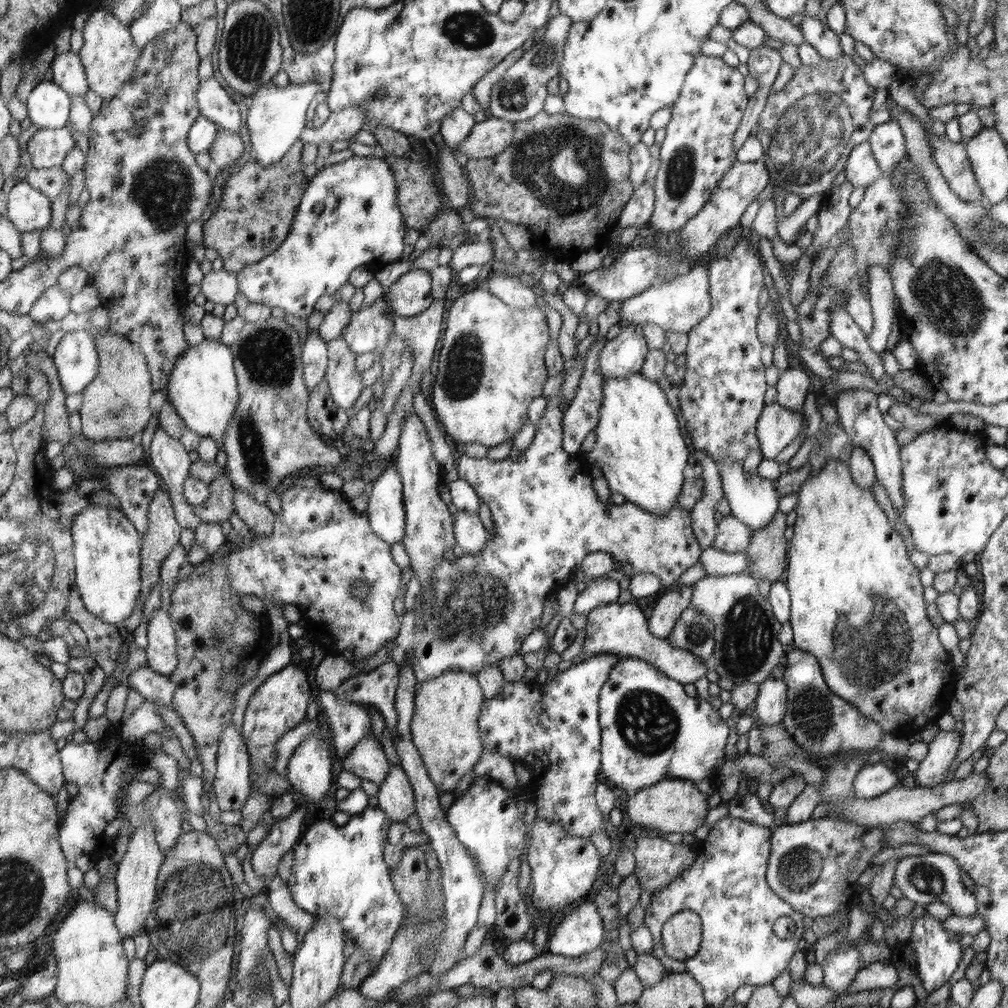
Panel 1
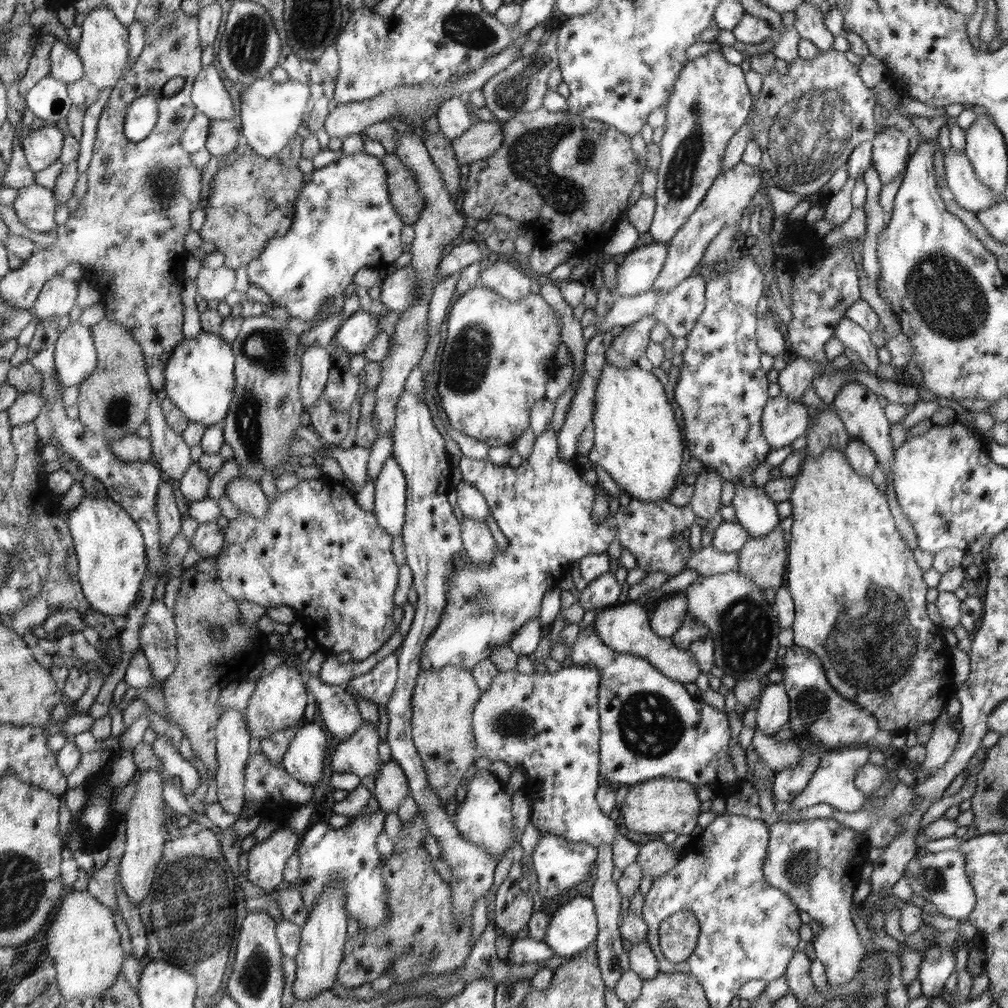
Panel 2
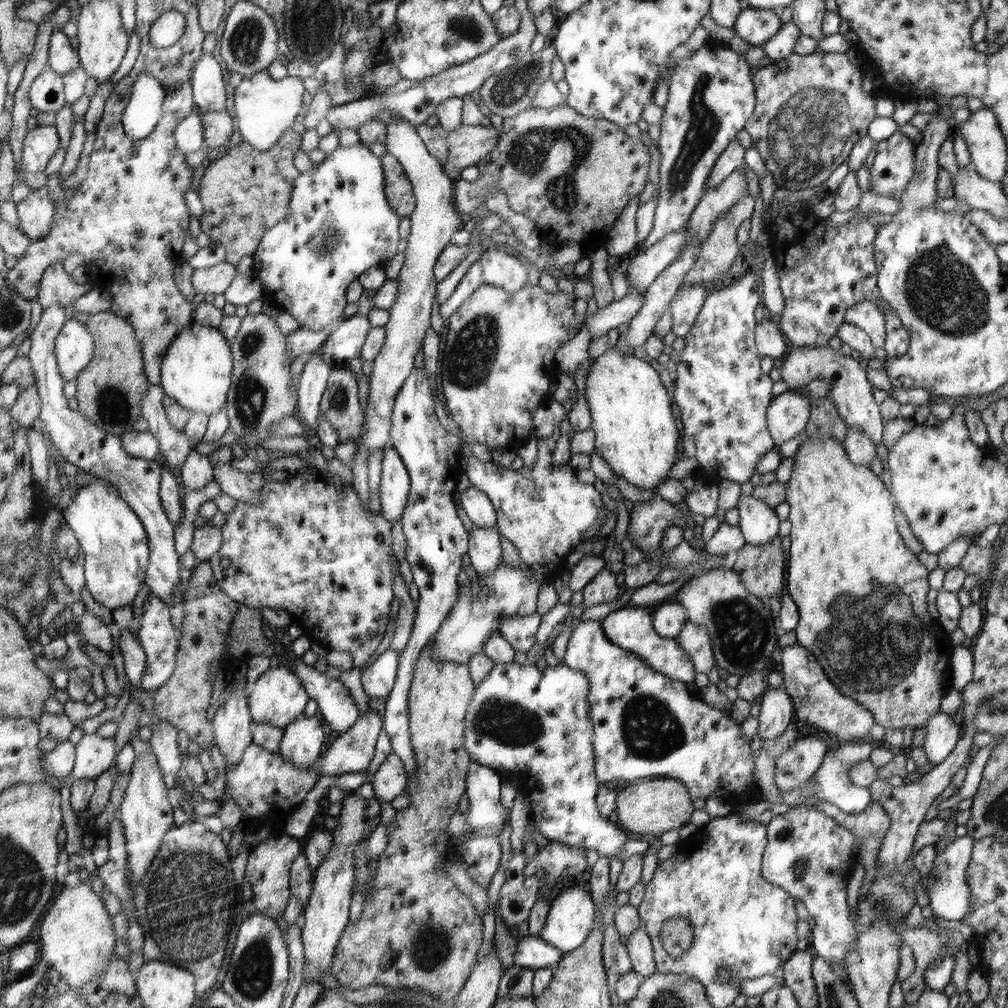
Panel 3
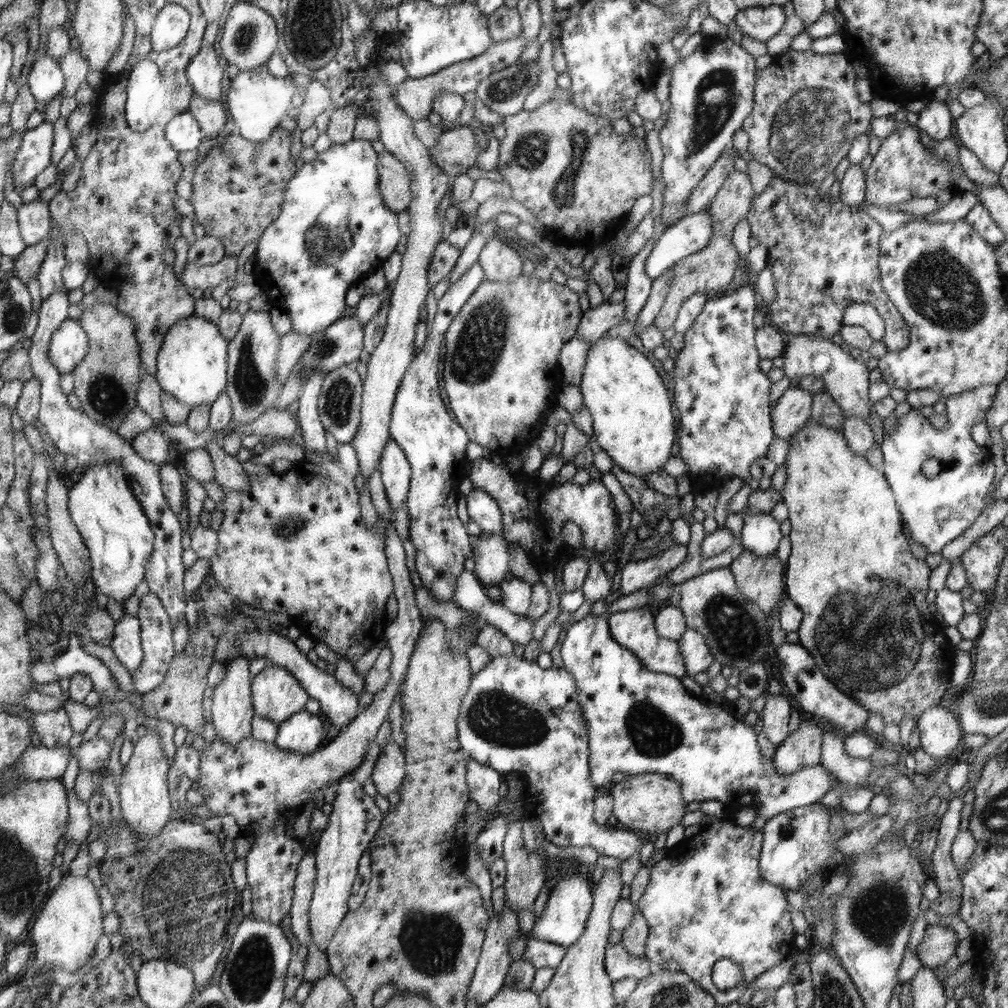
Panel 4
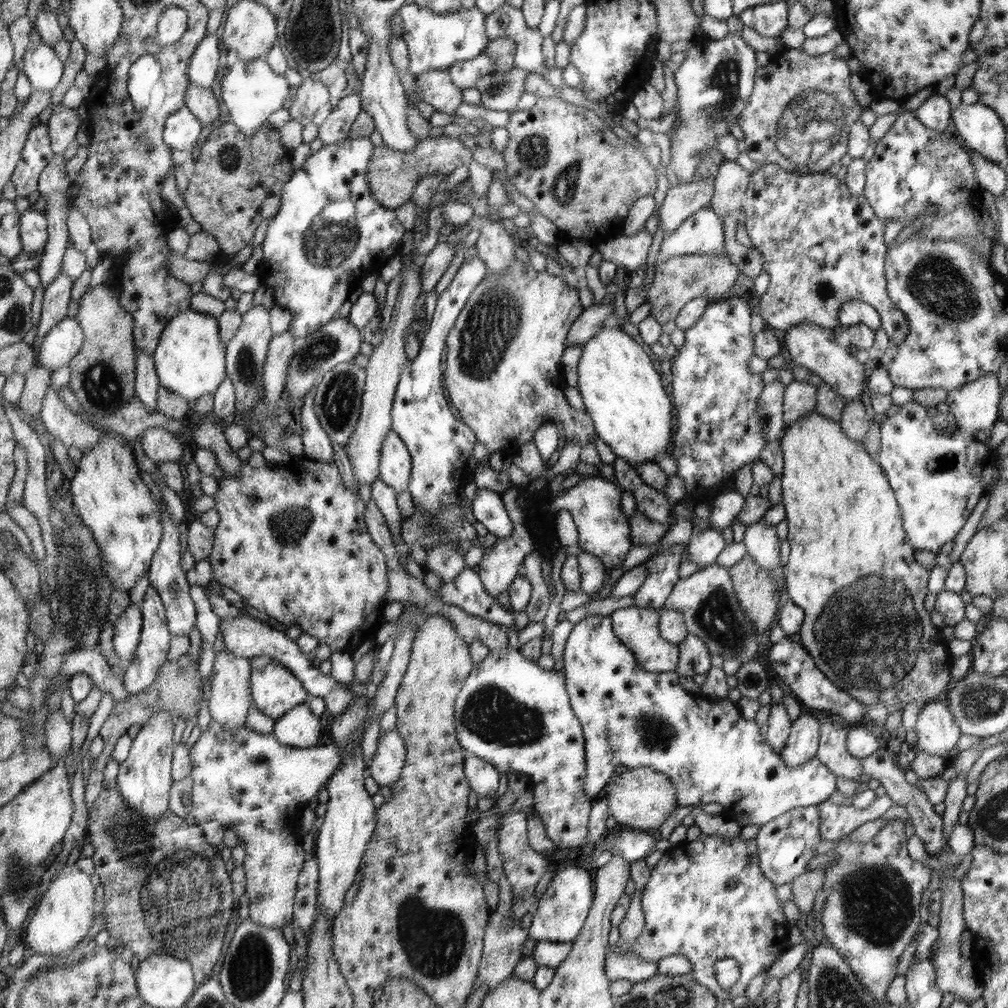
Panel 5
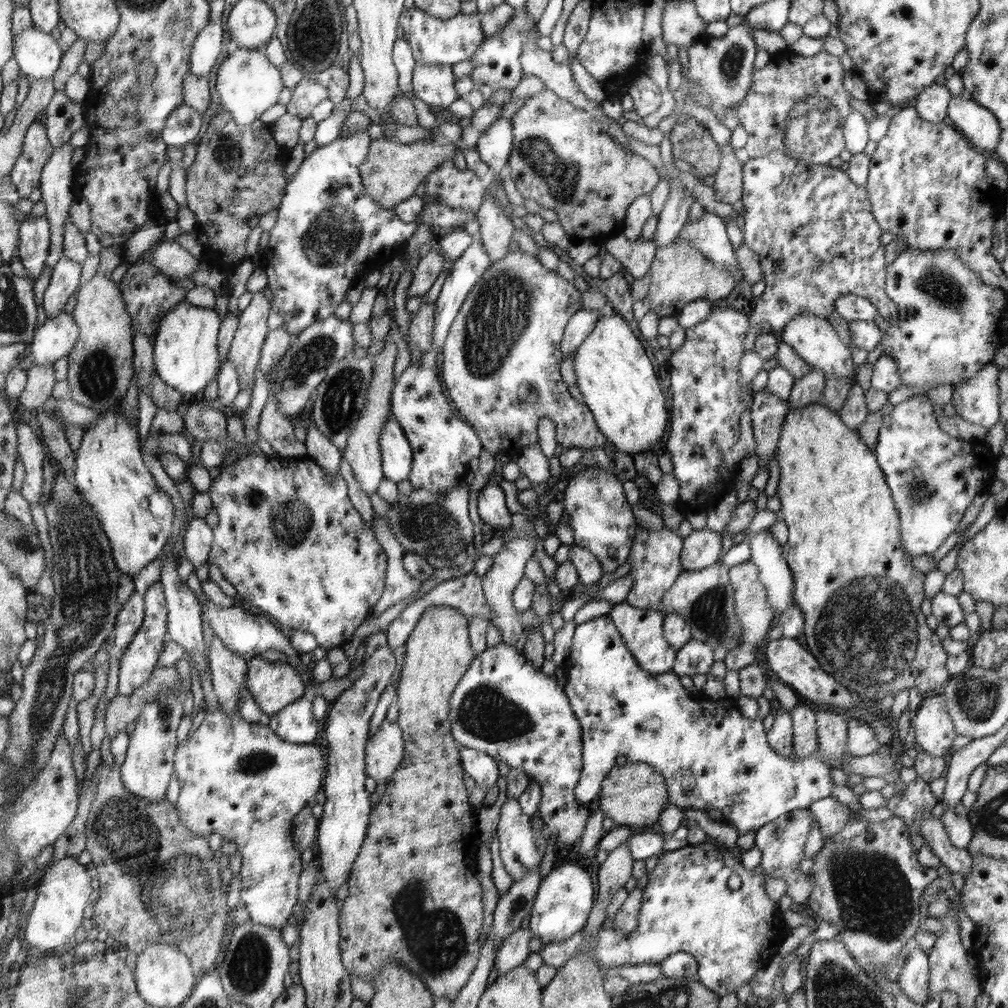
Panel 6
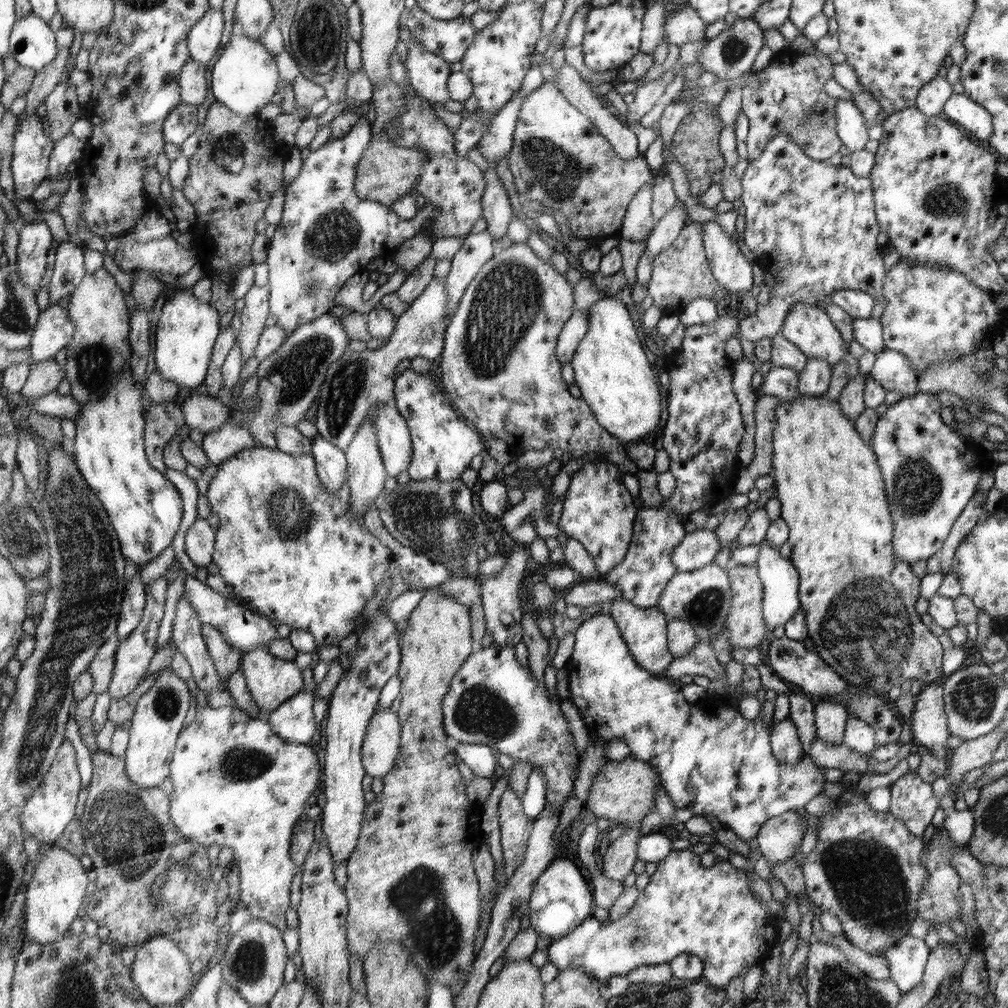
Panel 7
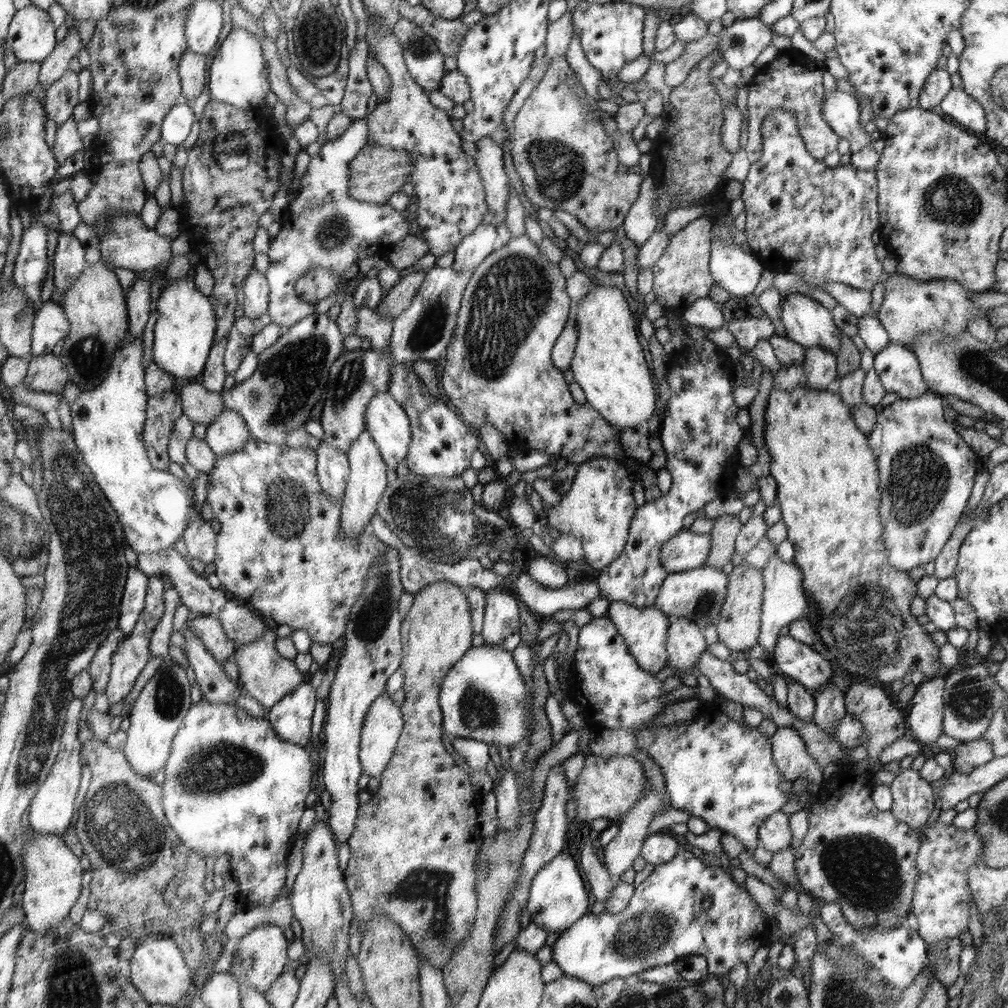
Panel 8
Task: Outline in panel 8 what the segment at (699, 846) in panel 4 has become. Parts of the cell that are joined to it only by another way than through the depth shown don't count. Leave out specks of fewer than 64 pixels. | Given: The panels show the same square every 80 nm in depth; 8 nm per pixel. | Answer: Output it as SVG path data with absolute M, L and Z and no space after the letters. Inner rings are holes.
M681 849L674 860L655 866L654 871L634 889L631 901L624 910L616 914L610 914L605 911L605 913L600 913L597 916L594 913L585 914L585 916L576 921L572 926L569 926L568 930L561 933L551 947L552 961L558 964L564 974L587 982L589 985L598 986L615 978L628 980L629 976L633 974L638 974L649 968L676 963L686 955L704 957L707 960L707 971L709 974L713 974L716 978L725 981L736 962L748 962L760 946L769 946L771 942L765 915L752 898L752 895L748 894L745 887L740 887L736 883L733 873L728 872L728 869L724 869L719 863L718 866L717 863L706 866L700 858L696 858L694 854Z

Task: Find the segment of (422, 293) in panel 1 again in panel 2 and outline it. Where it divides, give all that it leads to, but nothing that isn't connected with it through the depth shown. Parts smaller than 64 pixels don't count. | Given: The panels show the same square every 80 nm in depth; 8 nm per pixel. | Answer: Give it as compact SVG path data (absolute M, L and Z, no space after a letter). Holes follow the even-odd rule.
M400 268L382 282L380 302L389 312L402 313L414 299L416 276L412 268Z

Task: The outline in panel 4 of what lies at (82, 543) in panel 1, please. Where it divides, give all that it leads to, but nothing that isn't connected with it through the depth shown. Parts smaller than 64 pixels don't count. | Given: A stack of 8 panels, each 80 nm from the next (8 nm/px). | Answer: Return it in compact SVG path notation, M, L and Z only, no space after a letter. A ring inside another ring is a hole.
M119 460L86 466L82 478L69 488L68 513L87 549L93 586L109 598L126 601L145 579L156 533Z

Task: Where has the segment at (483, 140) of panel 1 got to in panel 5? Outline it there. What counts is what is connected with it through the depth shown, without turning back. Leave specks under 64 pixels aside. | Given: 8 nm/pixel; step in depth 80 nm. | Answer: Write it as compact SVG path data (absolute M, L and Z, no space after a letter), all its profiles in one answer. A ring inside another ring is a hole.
M444 134L419 141L411 152L398 152L383 144L373 148L367 178L370 180L373 194L381 204L390 210L397 210L399 206L406 205L412 199L418 180L425 174L450 174L459 167L467 166L473 160L473 156L472 151L464 145L463 138L453 138Z

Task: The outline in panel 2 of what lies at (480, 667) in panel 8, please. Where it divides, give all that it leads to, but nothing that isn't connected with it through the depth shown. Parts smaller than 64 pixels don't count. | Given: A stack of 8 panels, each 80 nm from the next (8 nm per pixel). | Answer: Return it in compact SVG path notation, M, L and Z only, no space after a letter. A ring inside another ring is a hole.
M574 666L556 672L537 669L532 675L519 671L499 671L492 684L481 691L477 706L472 711L472 736L474 752L480 758L498 762L526 771L526 783L521 790L531 805L533 825L540 831L564 837L568 841L583 842L594 848L614 846L616 821L601 811L596 792L603 784L599 774L600 728L598 716L598 687L601 674L593 666Z

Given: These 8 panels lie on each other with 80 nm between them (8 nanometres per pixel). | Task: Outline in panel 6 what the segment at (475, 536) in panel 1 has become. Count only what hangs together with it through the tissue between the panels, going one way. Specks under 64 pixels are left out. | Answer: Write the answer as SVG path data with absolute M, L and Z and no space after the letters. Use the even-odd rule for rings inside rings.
M535 535L516 537L504 542L502 550L493 556L493 563L481 577L483 593L493 612L490 623L495 624L501 632L502 643L515 646L522 631L526 628L527 617L518 612L512 602L512 593L524 578L525 566L534 554Z

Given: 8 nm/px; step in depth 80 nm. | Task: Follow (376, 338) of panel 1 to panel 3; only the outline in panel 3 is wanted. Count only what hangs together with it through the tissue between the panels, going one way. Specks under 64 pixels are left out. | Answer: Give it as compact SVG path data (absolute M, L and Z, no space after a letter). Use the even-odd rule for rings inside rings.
M354 315L343 319L330 331L321 350L316 353L320 353L327 365L333 369L348 366L351 360L361 356L360 351L366 342L371 325L366 316Z

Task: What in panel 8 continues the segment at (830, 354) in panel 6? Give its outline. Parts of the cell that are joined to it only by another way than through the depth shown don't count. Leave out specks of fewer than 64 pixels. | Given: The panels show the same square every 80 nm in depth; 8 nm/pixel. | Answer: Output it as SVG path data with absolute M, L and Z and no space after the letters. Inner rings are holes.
M804 294L782 297L782 324L788 340L806 348L819 346L830 352L839 351L841 331L834 325L835 315Z

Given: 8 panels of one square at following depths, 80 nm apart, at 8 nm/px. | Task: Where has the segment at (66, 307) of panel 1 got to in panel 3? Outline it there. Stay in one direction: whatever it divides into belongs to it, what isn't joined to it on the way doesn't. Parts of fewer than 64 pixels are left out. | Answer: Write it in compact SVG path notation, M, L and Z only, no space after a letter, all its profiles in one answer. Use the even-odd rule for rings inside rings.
M56 263L48 267L46 274L42 275L37 297L43 310L48 309L50 305L65 308L70 301L76 301L88 293L87 288L92 286L94 287L89 281L83 285L71 281L71 276L64 271L63 264Z

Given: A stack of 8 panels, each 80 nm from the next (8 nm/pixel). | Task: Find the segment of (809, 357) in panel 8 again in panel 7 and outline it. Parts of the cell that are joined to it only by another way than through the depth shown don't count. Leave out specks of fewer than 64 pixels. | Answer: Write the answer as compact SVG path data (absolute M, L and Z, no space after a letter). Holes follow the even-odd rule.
M809 358L804 371L798 373L799 394L802 396L824 395L831 382L832 369L825 360Z

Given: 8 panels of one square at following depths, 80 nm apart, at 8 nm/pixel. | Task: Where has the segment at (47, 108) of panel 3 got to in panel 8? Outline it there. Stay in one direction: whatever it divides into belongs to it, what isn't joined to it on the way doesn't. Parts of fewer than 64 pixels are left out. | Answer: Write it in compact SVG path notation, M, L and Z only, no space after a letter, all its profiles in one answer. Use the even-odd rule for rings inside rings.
M41 7L17 10L9 24L5 45L22 62L44 62L57 47L56 28Z

